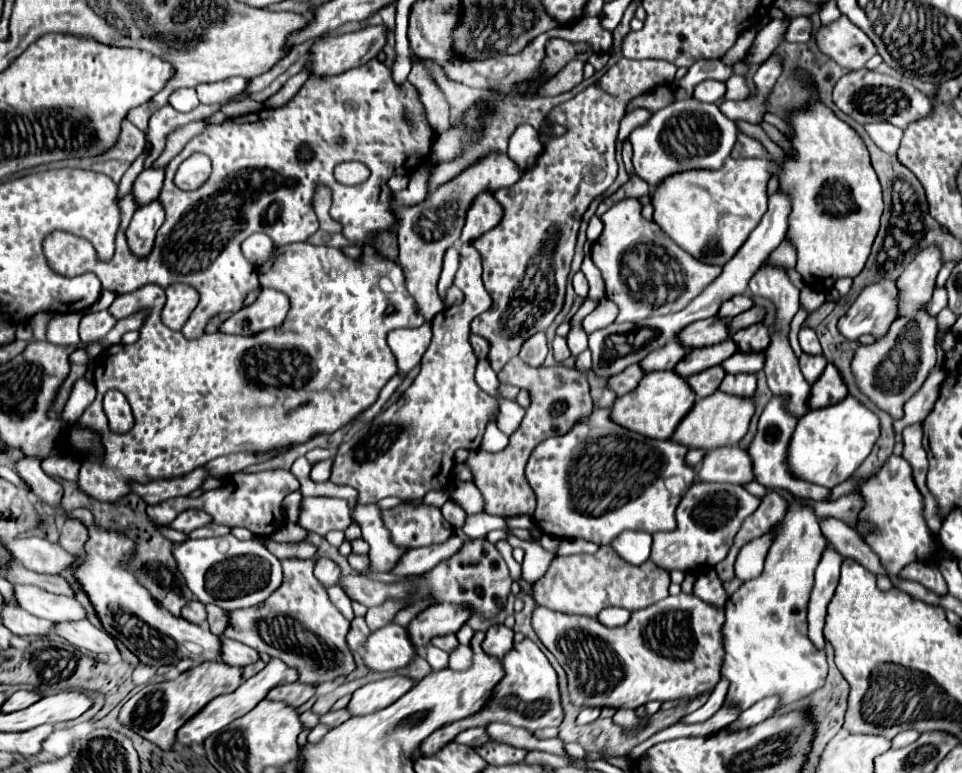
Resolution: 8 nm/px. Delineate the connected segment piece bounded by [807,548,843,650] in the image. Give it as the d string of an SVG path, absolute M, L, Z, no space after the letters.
M827 548L815 570L815 586L813 586L811 598L809 598L807 622L809 622L809 640L819 650L825 646L823 626L825 626L825 616L827 616L827 604L837 588L841 562L843 562L841 554L837 554L833 548Z

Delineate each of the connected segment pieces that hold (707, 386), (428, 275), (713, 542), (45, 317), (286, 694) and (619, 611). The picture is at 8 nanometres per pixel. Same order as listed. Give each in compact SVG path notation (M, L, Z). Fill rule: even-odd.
M715 366L715 368L709 368L709 370L701 372L701 374L695 374L695 376L693 376L691 380L687 380L687 382L689 382L689 386L695 390L697 398L703 398L703 396L713 394L713 392L719 388L723 376L725 376L725 372L721 370L721 366Z
M491 152L459 176L443 184L439 190L435 190L423 204L417 204L409 210L401 210L399 214L401 224L397 228L397 240L399 240L397 262L401 264L405 272L405 286L409 294L415 298L427 322L431 322L435 314L439 314L445 308L437 292L437 280L441 274L445 250L459 240L459 232L463 228L469 202L487 188L493 192L493 190L499 190L501 186L513 186L521 178L521 174L523 170L506 154Z
M695 482L677 506L677 530L653 534L651 560L663 570L693 570L701 572L721 562L729 552L733 536L743 520L759 506L759 498L737 484Z
M41 312L41 314L35 314L31 318L31 328L33 328L33 336L35 340L45 340L45 334L47 334L47 324L49 320L53 318L53 314L47 314L47 312Z
M293 682L293 684L285 684L285 686L269 690L267 696L273 698L273 700L289 702L293 706L301 706L301 704L305 704L315 694L315 690L317 690L317 686L303 684L303 682Z
M605 608L599 612L599 622L603 626L623 626L625 622L629 622L631 612L625 608Z

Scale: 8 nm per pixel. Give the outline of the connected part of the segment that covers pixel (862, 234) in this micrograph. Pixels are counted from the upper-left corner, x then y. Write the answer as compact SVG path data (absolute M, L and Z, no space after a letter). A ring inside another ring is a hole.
M797 68L795 76L801 80L801 84L807 90L811 90L811 98L807 100L807 104L803 108L795 108L795 110L787 112L785 122L793 130L793 136L789 138L791 152L783 150L783 154L785 154L783 162L777 162L759 140L755 140L743 132L739 132L737 144L731 152L731 156L733 158L765 158L765 160L769 160L771 176L777 176L779 188L785 190L785 194L791 198L789 228L787 228L785 238L797 250L795 270L803 276L803 282L807 286L813 286L817 290L829 290L835 280L845 278L845 276L855 278L863 270L865 260L871 250L871 244L879 230L879 218L883 214L883 196L881 196L881 184L879 184L877 174L871 166L869 150L867 150L865 142L861 140L861 136L847 122L837 118L835 112L819 100L815 82L811 76L807 76L807 72L803 68Z

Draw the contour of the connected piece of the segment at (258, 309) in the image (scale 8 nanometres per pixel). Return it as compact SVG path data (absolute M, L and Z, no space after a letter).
M261 290L257 296L257 302L237 310L231 318L227 318L219 332L223 334L243 334L243 336L255 336L267 328L277 328L283 324L285 316L289 312L289 300L285 294L277 290Z

